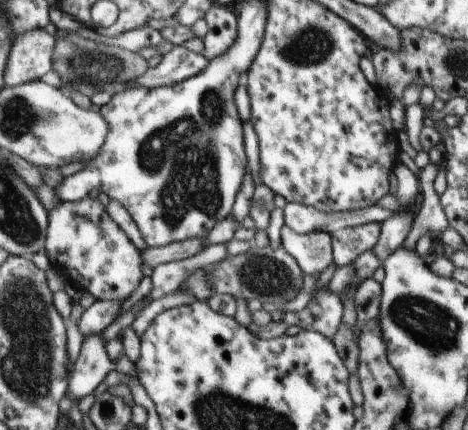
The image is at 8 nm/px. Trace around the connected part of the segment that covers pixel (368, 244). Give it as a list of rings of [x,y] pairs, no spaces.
[[[368,223],[331,232],[333,262],[336,266],[353,264],[362,252],[374,248],[380,238],[382,223]]]

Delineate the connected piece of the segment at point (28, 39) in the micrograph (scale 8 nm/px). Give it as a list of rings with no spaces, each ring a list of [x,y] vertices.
[[[30,30],[16,37],[6,60],[5,86],[20,86],[50,72],[56,39],[44,30]]]

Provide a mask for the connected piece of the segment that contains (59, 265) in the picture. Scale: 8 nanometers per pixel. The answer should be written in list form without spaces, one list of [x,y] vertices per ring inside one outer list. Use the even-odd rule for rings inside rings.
[[[86,196],[78,202],[59,201],[48,211],[44,251],[67,282],[82,286],[97,301],[124,302],[142,280],[140,252],[110,218],[98,198]]]

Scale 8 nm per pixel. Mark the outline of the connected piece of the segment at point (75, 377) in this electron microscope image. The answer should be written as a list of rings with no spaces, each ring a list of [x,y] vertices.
[[[103,332],[84,338],[74,364],[74,372],[70,376],[70,390],[66,392],[68,408],[71,400],[78,402],[84,396],[92,394],[110,370],[115,370],[115,361],[109,358],[105,345]]]

